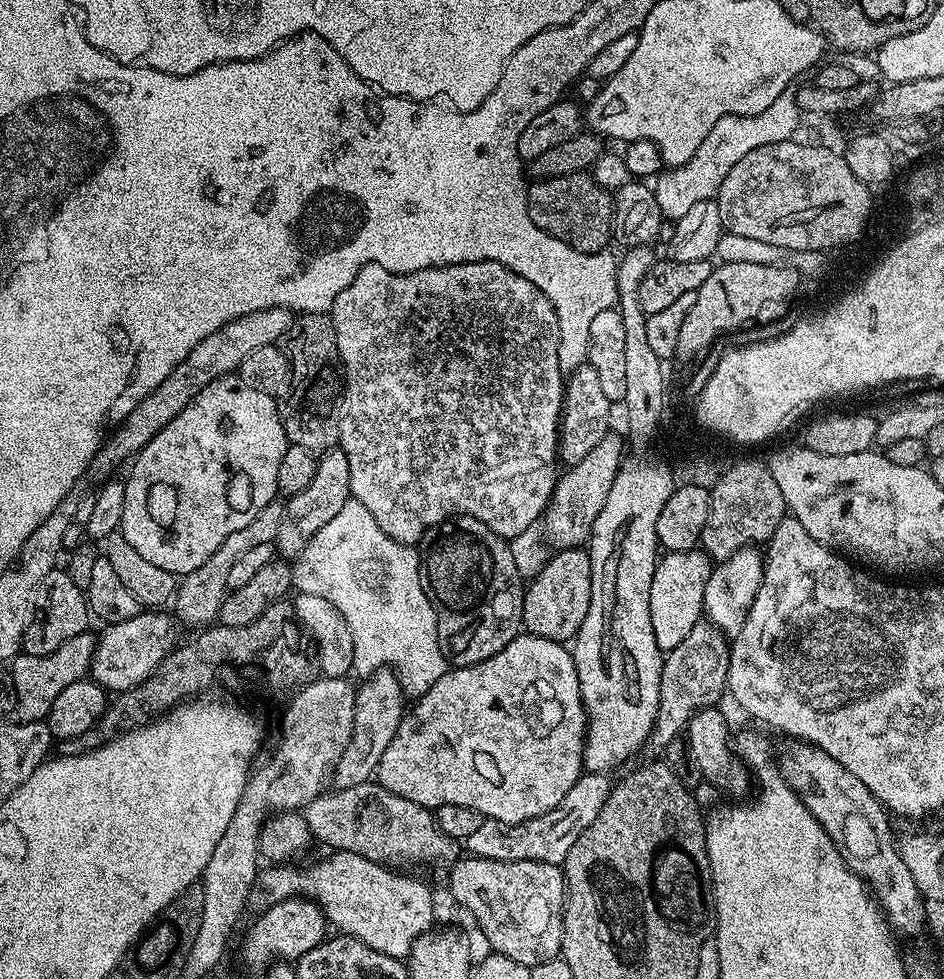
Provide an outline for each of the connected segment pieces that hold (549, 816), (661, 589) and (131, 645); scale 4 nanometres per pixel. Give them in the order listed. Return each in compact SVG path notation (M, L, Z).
M602 772L581 775L580 781L570 786L570 794L566 794L554 810L521 824L503 824L498 818L481 819L478 830L466 841L467 851L482 860L533 860L563 865L566 854L570 854L570 846L578 842L582 830L586 830L586 826L598 818L598 810L606 806L606 798L614 787L613 781L608 779Z
M695 548L665 553L656 563L650 586L650 618L654 628L684 628L687 636L703 615L705 588L714 567L708 554Z
M142 610L134 618L126 618L126 622L107 625L103 629L105 632L96 636L91 679L112 694L129 692L134 686L146 682L159 663L177 647L176 628L177 621L164 610Z

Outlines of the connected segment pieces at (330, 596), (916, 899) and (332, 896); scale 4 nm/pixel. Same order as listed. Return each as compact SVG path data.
M350 498L346 502L346 506L342 506L342 510L338 510L338 515L330 518L330 522L326 522L326 526L322 526L322 530L318 530L318 534L314 534L314 538L310 538L306 550L302 550L302 554L295 557L292 564L293 589L300 594L318 594L318 598L326 598L326 602L330 602L330 606L334 606L334 610L338 610L338 614L342 614L342 618L350 626L350 638L353 639L354 644L352 666L355 675L358 674L360 678L367 678L387 666L395 672L404 695L408 698L418 698L422 694L426 694L426 690L430 690L430 686L434 686L434 682L438 682L438 678L442 678L442 674L449 671L450 668L447 658L442 654L442 646L438 642L436 611L432 605L432 599L428 597L422 583L422 560L419 555L416 557L416 550L415 547L399 544L394 538L390 538L390 534L386 534L386 530L382 530L382 526L378 526L378 522L374 522L374 514L370 514L370 510L366 510L366 506L362 506L362 502Z
M790 744L784 757L779 757L778 764L797 798L814 814L824 831L830 834L844 855L849 870L861 876L874 889L893 933L901 937L922 935L926 901L920 895L920 887L914 882L914 874L910 874L910 870L906 870L906 862L902 862L897 837L892 837L888 809L878 798L874 798L874 794L870 794L868 787L858 777L842 766L842 762L830 758L830 754L812 744Z
M333 851L321 864L313 868L292 868L296 866L268 866L256 877L255 891L260 892L265 905L277 904L293 898L315 900L320 905L329 925L337 933L353 936L366 946L378 950L382 954L390 954L397 958L407 957L414 942L425 932L433 931L436 920L436 904L432 901L432 892L420 880L412 876L399 876L399 871L383 864L375 864L372 860L362 858L353 852Z

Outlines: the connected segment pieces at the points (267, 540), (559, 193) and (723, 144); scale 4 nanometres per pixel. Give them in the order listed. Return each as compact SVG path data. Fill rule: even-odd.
M272 501L262 508L249 525L240 530L234 530L206 560L202 562L198 570L183 577L177 585L176 595L172 600L172 609L175 619L181 625L196 626L200 628L213 623L218 617L221 602L224 601L229 591L228 580L231 567L238 562L242 555L246 554L251 547L273 543L277 536L278 526L283 516L283 505L279 501ZM184 623L184 624L183 624Z
M579 172L578 174L566 174L565 176L555 176L554 178L550 178L549 180L538 180L529 183L527 185L526 191L528 194L528 213L530 214L530 218L534 222L534 226L538 226L546 234L550 234L552 236L552 239L566 242L578 254L600 254L609 247L608 240L611 241L613 239L612 206L614 203L614 196L611 191L608 191L607 189L599 185L592 174L589 174L588 172Z
M791 91L782 93L774 103L766 106L766 110L762 110L762 114L718 118L718 122L714 122L714 130L710 130L710 134L702 138L702 146L698 146L690 162L669 167L655 177L654 191L665 221L678 221L682 214L688 213L698 202L713 199L722 186L722 178L726 178L730 169L742 158L746 158L750 150L793 139L800 128L800 119L802 113Z

